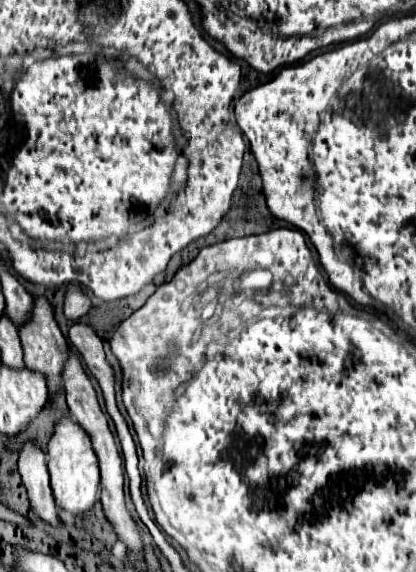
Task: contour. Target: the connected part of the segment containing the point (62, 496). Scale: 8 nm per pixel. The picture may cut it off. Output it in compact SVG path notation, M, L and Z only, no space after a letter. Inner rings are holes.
M69 416L61 418L55 424L53 436L49 438L47 446L47 468L51 474L51 488L55 494L55 500L61 508L77 514L89 510L99 492L99 466L97 466L97 456L91 444L91 436Z

